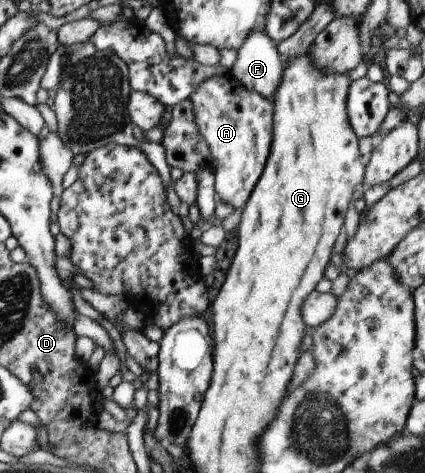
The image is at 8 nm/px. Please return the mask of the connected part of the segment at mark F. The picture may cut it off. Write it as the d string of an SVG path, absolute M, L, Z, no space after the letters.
M252 30L235 51L236 60L230 74L246 90L271 101L276 86L280 84L283 69L276 44L266 36L266 32Z

